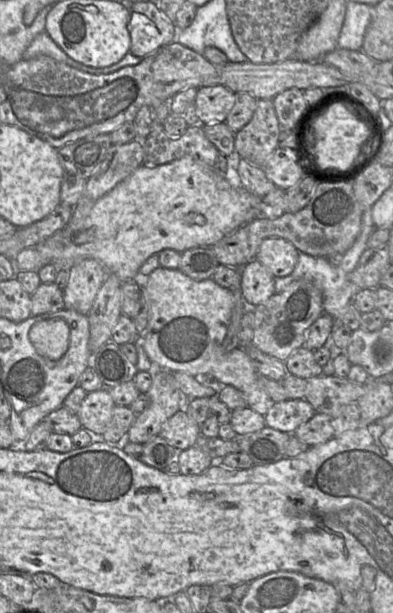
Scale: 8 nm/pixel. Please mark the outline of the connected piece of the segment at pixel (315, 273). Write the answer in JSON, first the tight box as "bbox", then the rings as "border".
{"bbox":[275,206,375,328],"border":[[[364,206],[361,233],[352,247],[345,252],[342,263],[339,266],[332,265],[326,257],[314,257],[299,252],[294,271],[289,276],[275,278],[275,292],[280,293],[284,291],[288,285],[296,280],[308,280],[322,292],[324,312],[333,318],[335,328],[344,325],[342,318],[346,313],[346,308],[352,303],[356,293],[361,290],[358,285],[349,280],[349,274],[356,268],[362,253],[367,249],[367,241],[375,228],[371,216],[371,207]]]}

